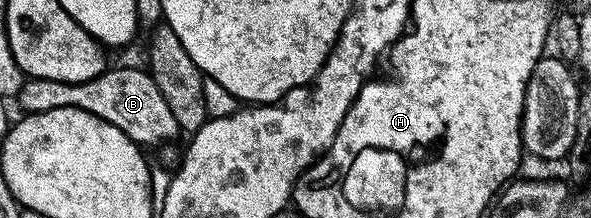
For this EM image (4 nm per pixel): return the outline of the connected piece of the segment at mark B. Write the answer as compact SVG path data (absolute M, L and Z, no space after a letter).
M113 68L91 78L82 84L68 84L54 80L26 79L24 86L17 91L16 103L21 103L21 112L46 112L52 108L78 108L95 114L95 118L103 118L103 122L111 122L123 130L139 146L145 144L164 145L176 141L179 129L175 122L175 114L167 106L163 94L159 94L159 86L155 86L153 77L148 71L137 68Z

